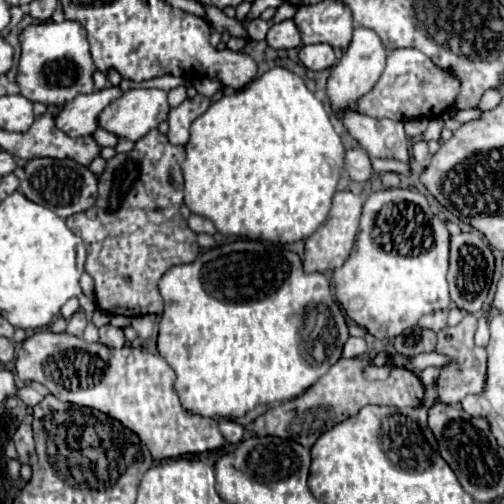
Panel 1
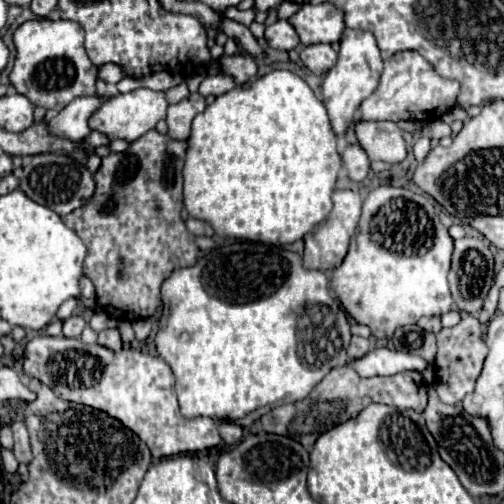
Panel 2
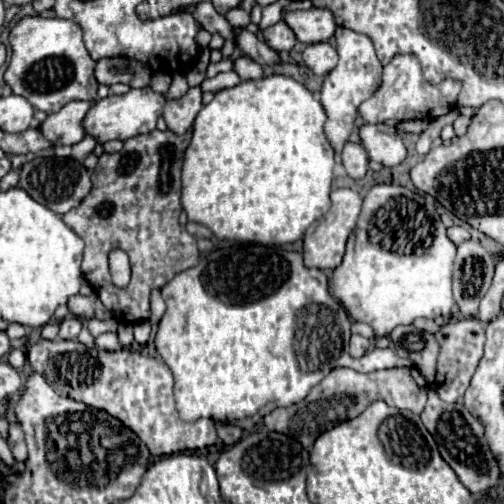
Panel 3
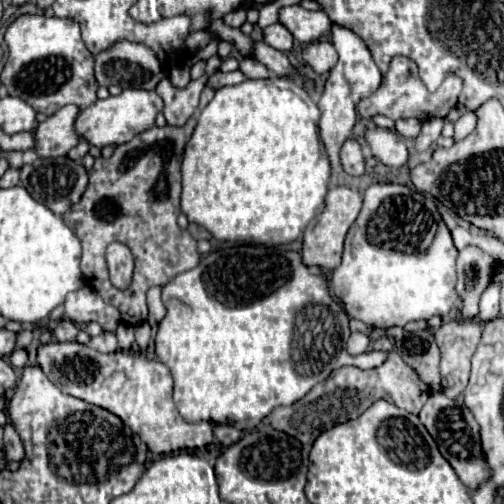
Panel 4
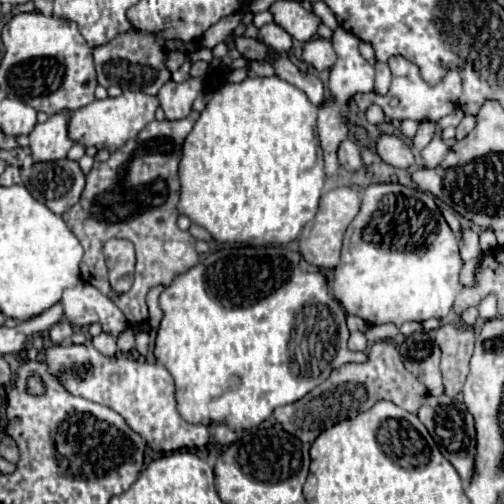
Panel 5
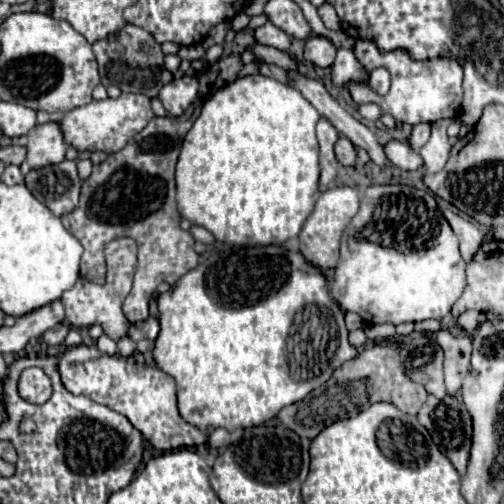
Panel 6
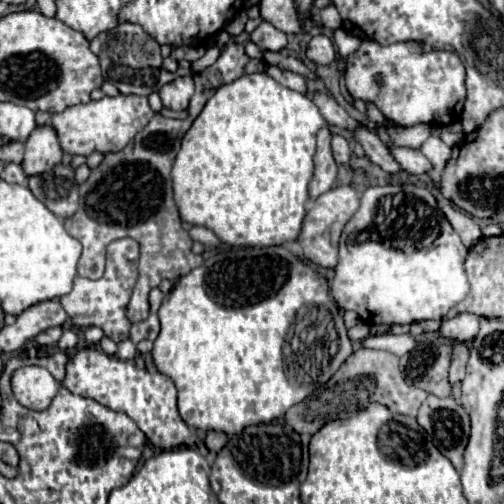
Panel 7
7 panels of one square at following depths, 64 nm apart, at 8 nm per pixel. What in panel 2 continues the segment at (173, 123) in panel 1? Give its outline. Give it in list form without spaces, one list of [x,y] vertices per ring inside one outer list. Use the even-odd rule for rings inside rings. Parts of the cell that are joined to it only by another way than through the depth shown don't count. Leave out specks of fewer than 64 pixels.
[[[190,94],[186,100],[172,104],[168,108],[168,136],[172,136],[174,140],[188,140],[190,136],[190,124],[194,120],[196,114],[200,114],[206,108],[206,100],[202,98],[202,94]]]

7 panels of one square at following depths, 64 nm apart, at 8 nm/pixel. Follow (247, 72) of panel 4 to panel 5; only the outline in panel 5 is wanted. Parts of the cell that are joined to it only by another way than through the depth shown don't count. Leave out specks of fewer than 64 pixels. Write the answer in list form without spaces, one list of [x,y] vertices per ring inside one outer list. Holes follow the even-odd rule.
[[[248,62],[248,70],[254,74],[254,76],[274,76],[274,68],[268,64],[268,62]]]

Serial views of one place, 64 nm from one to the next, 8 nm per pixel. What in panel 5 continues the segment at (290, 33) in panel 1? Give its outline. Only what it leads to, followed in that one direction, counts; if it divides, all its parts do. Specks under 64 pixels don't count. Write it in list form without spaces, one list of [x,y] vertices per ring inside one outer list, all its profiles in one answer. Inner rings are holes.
[[[274,22],[262,26],[258,38],[260,38],[260,42],[264,42],[266,46],[270,46],[278,52],[288,52],[292,48],[292,36]]]

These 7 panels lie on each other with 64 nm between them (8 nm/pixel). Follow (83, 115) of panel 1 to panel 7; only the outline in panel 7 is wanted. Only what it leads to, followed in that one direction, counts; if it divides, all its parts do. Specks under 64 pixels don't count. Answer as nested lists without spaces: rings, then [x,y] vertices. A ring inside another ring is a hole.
[[[36,126],[26,140],[24,170],[26,174],[42,174],[62,162],[62,148],[52,126]]]

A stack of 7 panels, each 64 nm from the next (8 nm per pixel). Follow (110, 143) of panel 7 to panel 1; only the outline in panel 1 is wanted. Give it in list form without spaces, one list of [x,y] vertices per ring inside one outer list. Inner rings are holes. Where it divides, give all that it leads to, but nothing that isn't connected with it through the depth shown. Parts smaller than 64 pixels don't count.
[[[138,88],[122,94],[98,116],[104,130],[114,132],[120,138],[140,140],[148,130],[158,128],[168,118],[168,102],[164,90]]]

